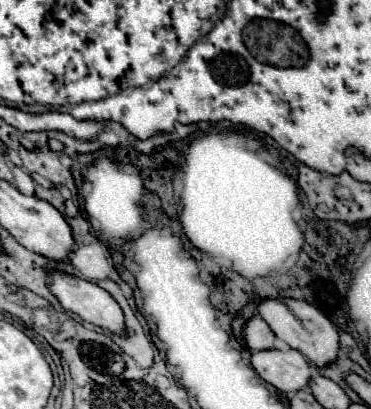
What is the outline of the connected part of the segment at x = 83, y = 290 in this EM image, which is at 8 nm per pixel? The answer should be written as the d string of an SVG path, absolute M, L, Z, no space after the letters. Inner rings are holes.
M53 274L51 292L59 298L65 310L75 312L85 322L121 336L127 334L121 306L111 298L109 292L95 286L93 282L73 278L69 274Z

